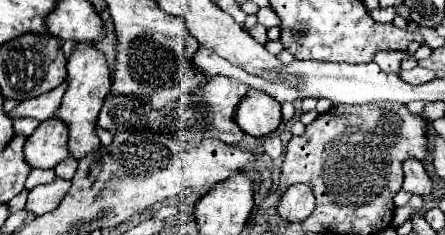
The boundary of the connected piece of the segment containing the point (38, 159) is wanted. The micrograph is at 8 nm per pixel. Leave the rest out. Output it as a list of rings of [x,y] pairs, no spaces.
[[[57,117],[43,121],[33,135],[25,141],[25,159],[31,167],[53,169],[57,163],[69,157],[67,153],[67,125]]]

